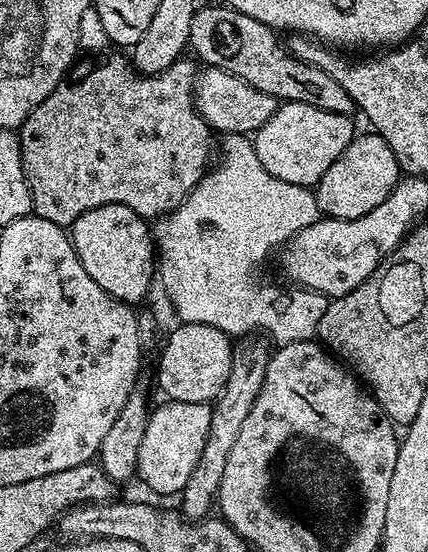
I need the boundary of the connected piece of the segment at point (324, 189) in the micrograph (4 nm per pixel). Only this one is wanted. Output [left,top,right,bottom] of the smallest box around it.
[315,131,399,219]

